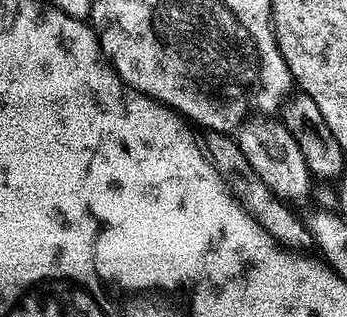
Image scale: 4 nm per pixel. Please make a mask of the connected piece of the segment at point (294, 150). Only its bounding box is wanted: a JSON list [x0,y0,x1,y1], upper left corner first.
[237,115,313,203]

